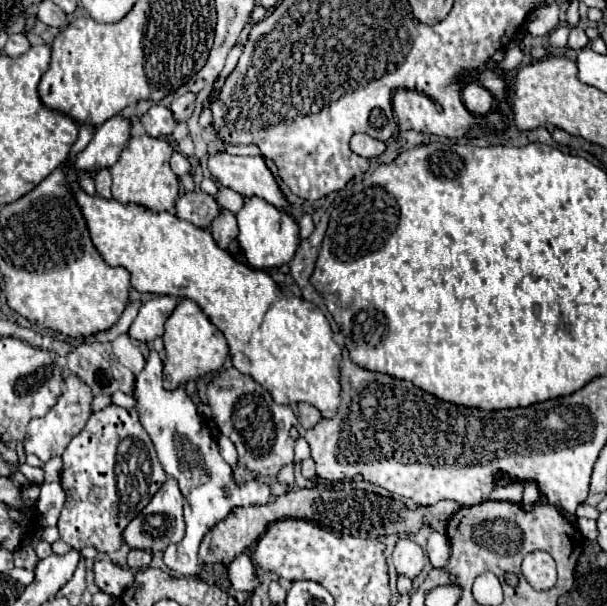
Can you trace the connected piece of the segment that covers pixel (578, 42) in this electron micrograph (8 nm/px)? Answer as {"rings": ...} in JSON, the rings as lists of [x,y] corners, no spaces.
{"rings":[[[583,27],[571,29],[571,35],[569,35],[569,47],[575,49],[575,51],[579,51],[579,49],[583,49],[583,47],[587,47],[587,45],[589,45],[589,37],[585,35],[585,29],[583,29]]]}

